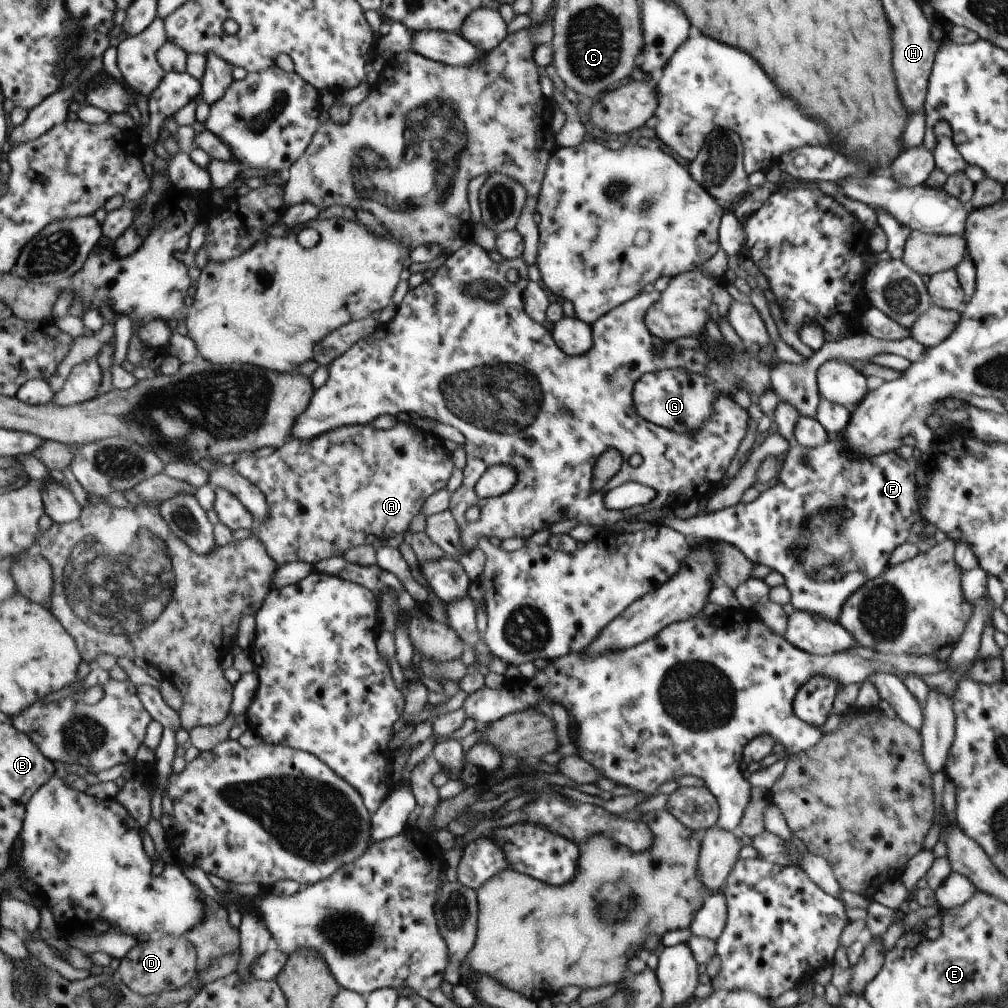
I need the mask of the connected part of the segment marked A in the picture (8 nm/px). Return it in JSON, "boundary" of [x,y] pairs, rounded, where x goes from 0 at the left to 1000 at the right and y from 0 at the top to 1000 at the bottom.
{"boundary":[[[395,419],[391,423],[388,423],[386,427],[372,427],[367,422],[345,422],[332,425],[328,429],[322,429],[314,435],[309,435],[309,437],[299,437],[299,435],[290,435],[283,443],[273,445],[268,452],[257,453],[255,452],[241,452],[235,454],[231,460],[233,466],[243,472],[243,474],[249,476],[257,485],[263,490],[265,499],[267,500],[267,506],[269,506],[269,512],[267,516],[263,518],[252,518],[250,509],[241,501],[241,498],[228,488],[226,485],[218,484],[217,482],[211,483],[213,489],[212,507],[215,509],[218,519],[227,522],[232,528],[238,525],[249,525],[252,527],[252,532],[262,538],[265,542],[267,551],[278,562],[285,561],[286,559],[293,558],[307,558],[307,560],[314,561],[318,556],[326,555],[332,552],[341,552],[346,546],[350,545],[350,542],[368,541],[372,536],[382,536],[382,534],[388,534],[392,530],[398,530],[402,528],[402,524],[406,522],[406,518],[410,516],[410,512],[418,506],[422,494],[426,494],[426,490],[432,490],[436,488],[445,470],[447,470],[447,464],[450,464],[447,460],[447,456],[441,452],[442,446],[439,446],[439,442],[436,440],[436,435],[432,431],[422,431],[422,428],[414,425],[411,422],[403,422],[402,420]]]}

